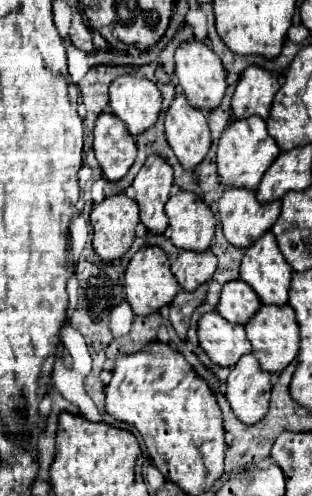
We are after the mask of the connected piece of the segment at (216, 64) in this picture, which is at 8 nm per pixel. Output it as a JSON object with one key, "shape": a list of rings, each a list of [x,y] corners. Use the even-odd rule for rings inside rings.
{"shape":[[[188,42],[188,44],[180,44],[180,48],[176,50],[176,76],[178,76],[178,84],[184,90],[184,96],[188,98],[188,104],[192,104],[192,108],[198,110],[214,110],[220,106],[224,92],[226,92],[226,70],[220,62],[220,58],[212,52],[212,48],[208,48],[208,44],[204,42]]]}

